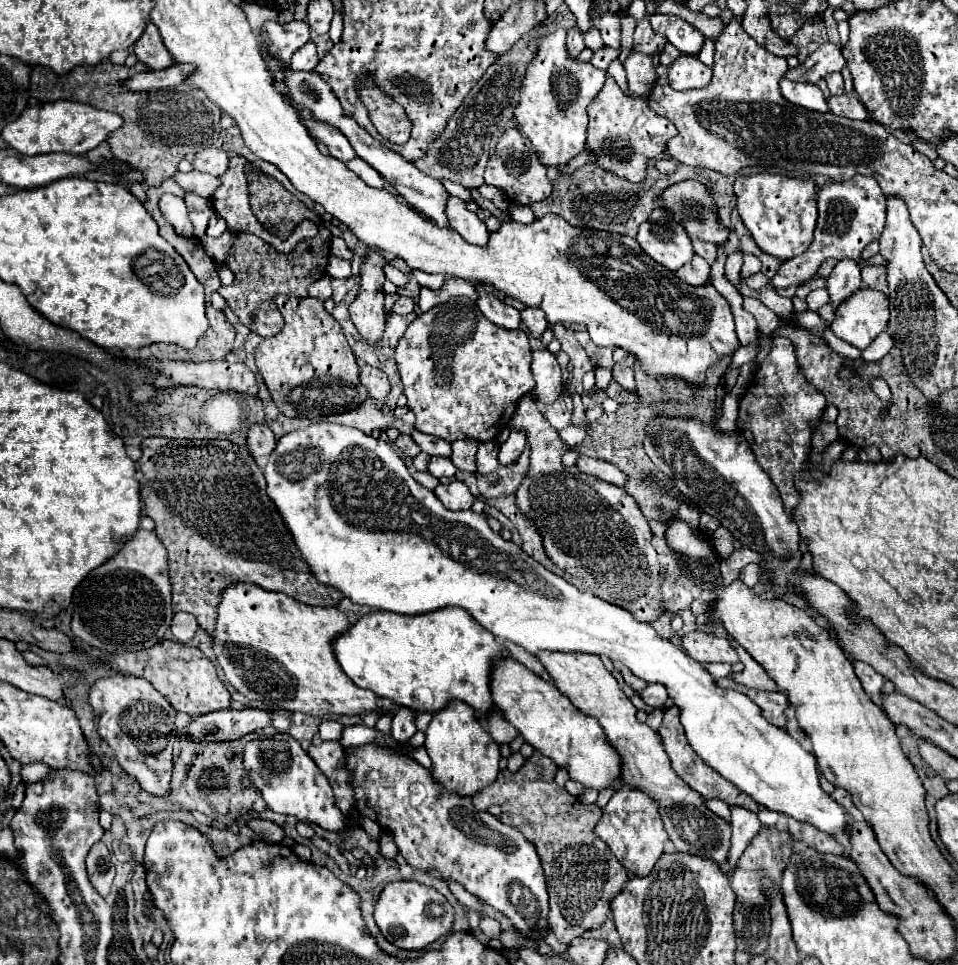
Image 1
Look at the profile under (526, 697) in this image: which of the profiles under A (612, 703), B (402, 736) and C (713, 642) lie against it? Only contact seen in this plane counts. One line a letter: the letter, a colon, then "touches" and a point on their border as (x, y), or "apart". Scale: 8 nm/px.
A: touches (597, 721)
B: apart
C: apart

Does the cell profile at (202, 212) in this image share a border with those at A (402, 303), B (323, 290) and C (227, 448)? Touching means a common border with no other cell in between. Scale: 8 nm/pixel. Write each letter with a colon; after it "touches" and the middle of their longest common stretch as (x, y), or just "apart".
A: apart
B: apart
C: apart

